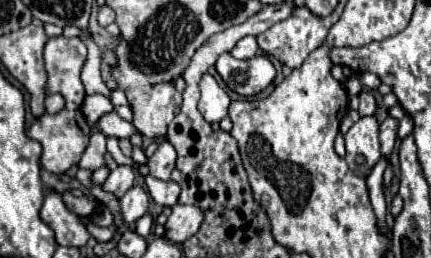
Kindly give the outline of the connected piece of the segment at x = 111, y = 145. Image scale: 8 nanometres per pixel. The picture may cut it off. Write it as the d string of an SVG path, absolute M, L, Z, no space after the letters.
M107 137L106 148L118 165L125 164L134 167L135 162L132 160L132 158L126 157L121 152L121 149L119 147L119 139L116 137Z

